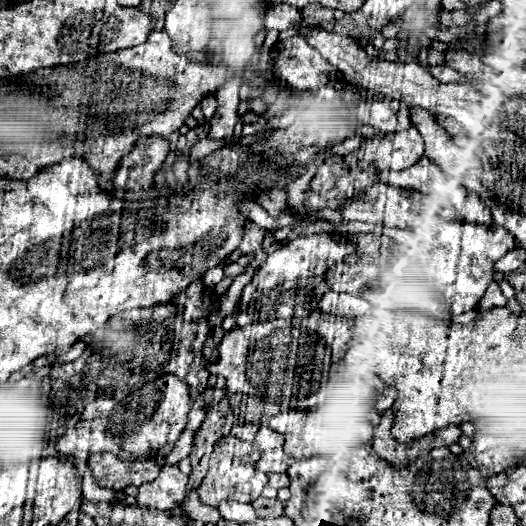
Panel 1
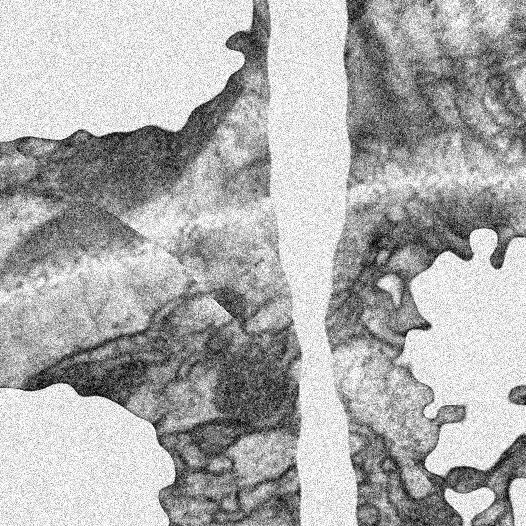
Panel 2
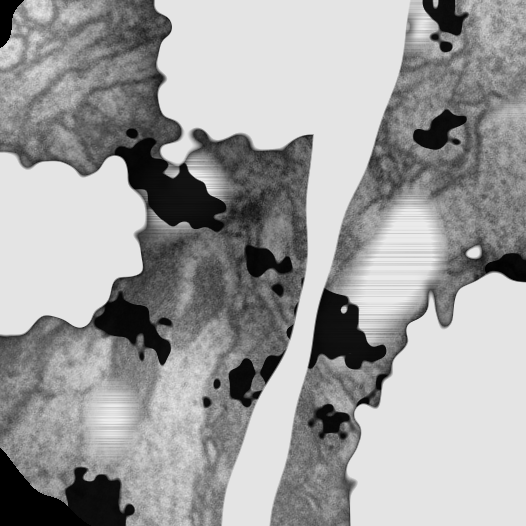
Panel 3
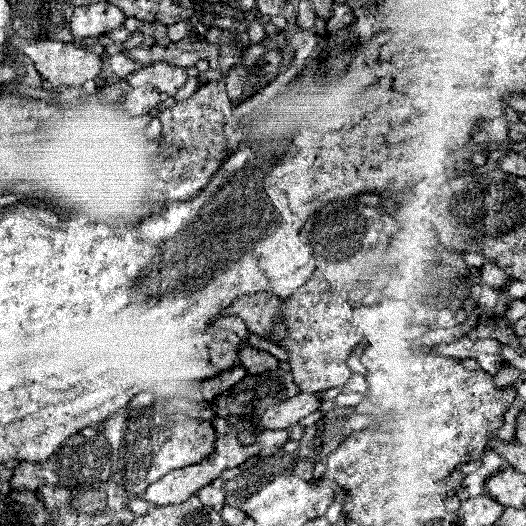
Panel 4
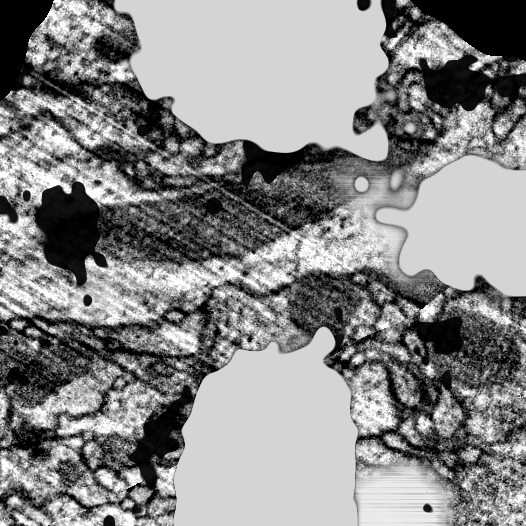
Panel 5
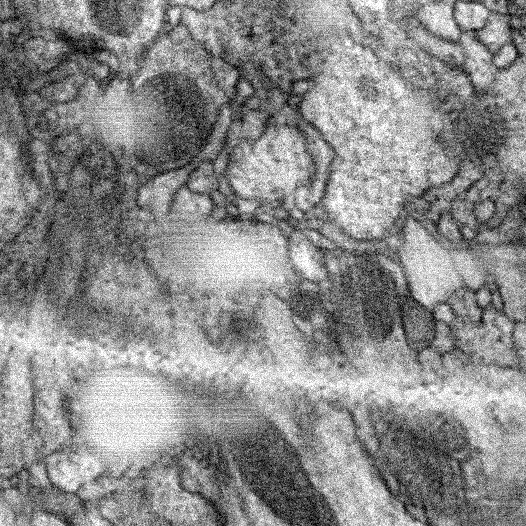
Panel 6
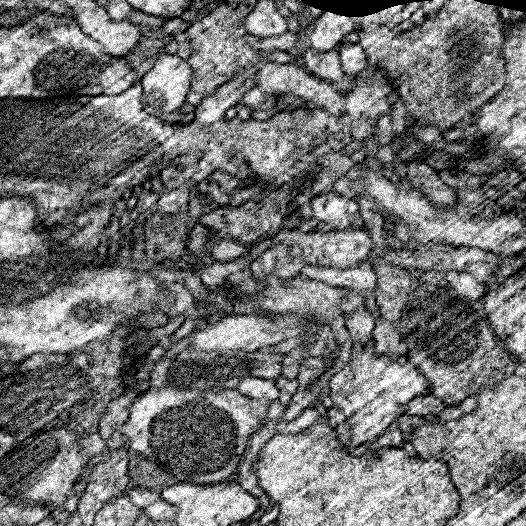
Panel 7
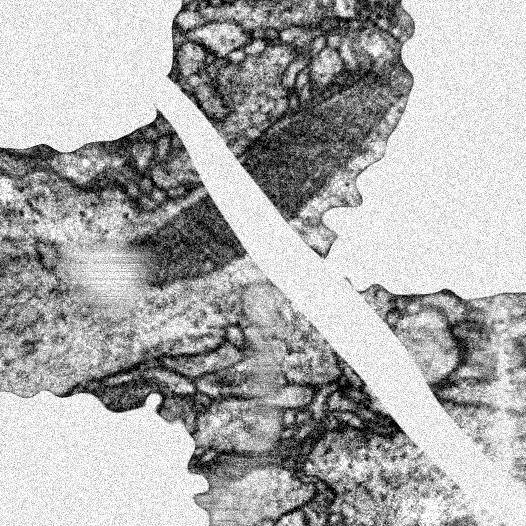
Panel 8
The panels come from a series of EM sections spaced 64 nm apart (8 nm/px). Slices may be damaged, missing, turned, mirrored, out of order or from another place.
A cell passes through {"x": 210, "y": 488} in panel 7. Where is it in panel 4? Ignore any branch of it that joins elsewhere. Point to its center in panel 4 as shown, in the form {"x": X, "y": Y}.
{"x": 286, "y": 504}

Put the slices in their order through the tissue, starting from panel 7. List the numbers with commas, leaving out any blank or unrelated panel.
7, 1, 3, 6, 2, 5, 8, 4

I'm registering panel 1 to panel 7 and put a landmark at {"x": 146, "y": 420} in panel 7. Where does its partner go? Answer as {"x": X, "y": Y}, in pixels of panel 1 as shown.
{"x": 239, "y": 356}

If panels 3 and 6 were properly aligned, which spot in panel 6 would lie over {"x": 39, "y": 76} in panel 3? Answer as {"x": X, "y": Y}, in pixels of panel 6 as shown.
{"x": 18, "y": 384}

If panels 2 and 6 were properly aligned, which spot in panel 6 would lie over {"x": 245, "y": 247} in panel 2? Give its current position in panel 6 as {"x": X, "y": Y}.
{"x": 248, "y": 292}

